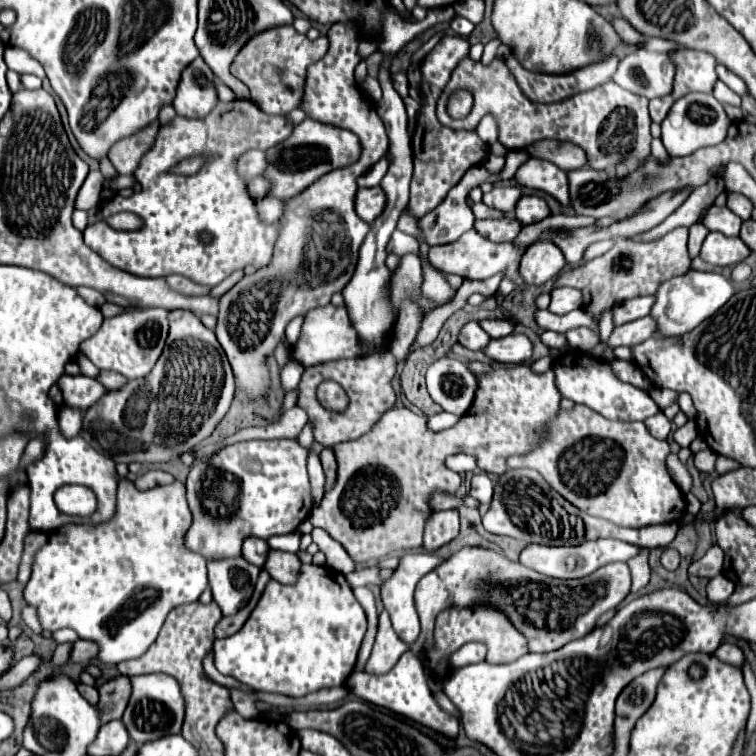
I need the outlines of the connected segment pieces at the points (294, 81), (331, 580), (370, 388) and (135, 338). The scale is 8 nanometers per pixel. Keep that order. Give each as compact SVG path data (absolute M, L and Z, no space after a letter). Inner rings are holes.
M276 27L252 37L238 59L230 65L230 73L248 85L252 101L270 115L284 115L302 105L306 69L326 55L328 41L326 35L310 41L306 35L298 33L294 27Z
M302 565L296 585L282 585L272 579L244 627L226 639L214 641L214 667L222 675L230 675L256 691L280 693L286 697L304 697L326 687L342 687L346 683L348 675L354 669L364 633L366 615L344 575L330 571L330 567Z
M392 353L382 355L370 355L370 357L356 357L356 359L338 359L330 363L322 363L316 367L308 367L300 381L300 397L298 405L308 413L308 417L314 421L314 437L324 447L332 447L342 441L352 441L362 437L366 431L372 429L372 425L382 417L386 409L390 409L396 401L396 393L390 385L390 381L396 375L396 361ZM324 379L336 381L348 395L348 407L344 411L330 411L324 409L322 403L316 397L316 389Z
M140 309L140 311L128 311L124 315L104 319L102 327L90 339L86 339L80 347L84 355L98 369L118 371L126 375L128 379L138 379L152 371L152 367L156 365L164 349L166 337L168 337L168 311L166 309Z

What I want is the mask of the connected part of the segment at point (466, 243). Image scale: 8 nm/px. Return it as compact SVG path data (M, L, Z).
M470 231L466 235L462 235L458 241L454 243L448 243L448 245L436 245L436 247L430 247L430 253L428 253L428 259L430 263L444 271L444 273L454 273L454 275L460 275L462 279L488 279L496 273L502 273L504 277L512 279L514 285L516 285L516 291L524 291L526 289L526 281L522 279L520 271L518 271L518 265L520 265L520 259L522 259L522 253L526 251L526 247L518 247L514 241L506 241L506 243L494 243L486 237L482 237L478 231Z

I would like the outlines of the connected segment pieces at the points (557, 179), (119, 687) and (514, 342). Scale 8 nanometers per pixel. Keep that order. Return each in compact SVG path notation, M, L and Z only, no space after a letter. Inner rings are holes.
M530 157L526 163L522 163L516 171L516 181L530 189L540 189L546 193L552 193L562 205L570 207L570 193L568 193L568 177L566 171L556 167L554 163L546 159Z
M120 675L120 677L104 683L102 687L98 687L98 691L100 691L98 709L100 709L102 723L120 719L126 709L126 703L130 701L130 679Z
M508 335L502 339L492 339L484 353L498 363L528 363L532 359L532 341L526 335Z

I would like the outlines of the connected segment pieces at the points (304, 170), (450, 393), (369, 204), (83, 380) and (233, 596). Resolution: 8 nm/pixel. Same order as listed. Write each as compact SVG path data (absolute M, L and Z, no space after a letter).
M304 119L286 141L268 149L266 155L268 155L268 169L264 177L272 181L270 195L292 199L294 195L300 195L300 191L316 183L322 175L356 163L362 155L362 143L352 131L320 123L314 119Z
M456 357L436 359L426 371L430 397L448 413L464 415L476 395L476 377Z
M372 187L372 189L358 189L356 195L356 211L358 217L364 219L366 223L374 223L386 207L386 193L382 187Z
M62 375L58 381L62 395L64 395L64 403L70 407L82 407L88 409L94 403L98 403L98 399L102 399L102 395L108 393L108 389L98 383L92 377L86 375Z
M220 559L220 561L208 561L208 581L212 589L212 597L222 609L222 615L236 615L252 597L254 585L258 579L260 569L250 565L246 559Z

